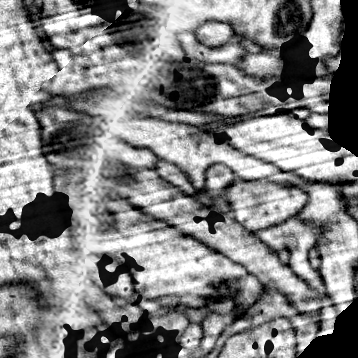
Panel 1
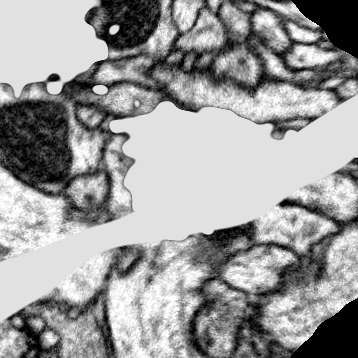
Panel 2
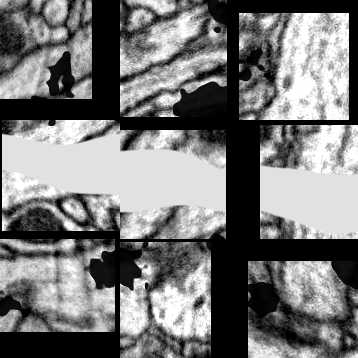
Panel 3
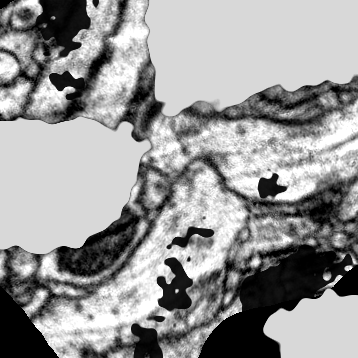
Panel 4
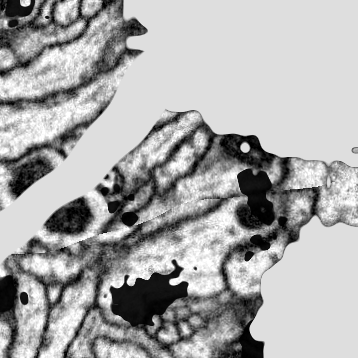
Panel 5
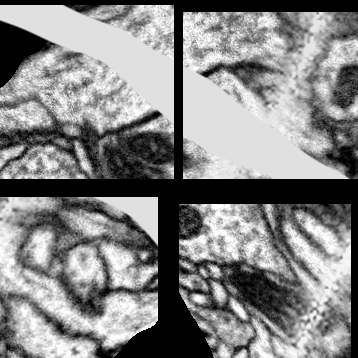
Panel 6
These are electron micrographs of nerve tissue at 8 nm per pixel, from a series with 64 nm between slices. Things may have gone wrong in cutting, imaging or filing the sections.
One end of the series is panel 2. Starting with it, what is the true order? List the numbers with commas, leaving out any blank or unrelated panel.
2, 4, 3, 5, 1, 6

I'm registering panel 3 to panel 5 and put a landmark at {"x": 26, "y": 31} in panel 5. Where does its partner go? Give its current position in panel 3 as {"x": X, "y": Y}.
{"x": 13, "y": 26}

